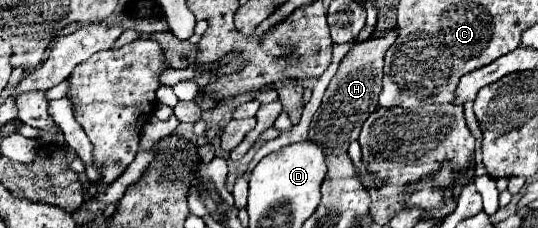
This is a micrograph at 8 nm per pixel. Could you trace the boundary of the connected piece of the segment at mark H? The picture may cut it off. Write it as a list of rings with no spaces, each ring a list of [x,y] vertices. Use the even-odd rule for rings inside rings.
[[[396,30],[380,38],[368,38],[364,42],[356,42],[340,62],[336,76],[326,88],[322,106],[318,108],[310,124],[310,140],[316,142],[326,154],[346,152],[350,142],[358,140],[360,128],[366,122],[366,118],[378,108],[378,94],[382,90],[384,54],[394,44],[394,40],[396,40]]]

